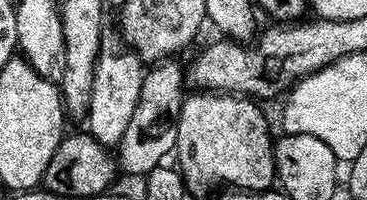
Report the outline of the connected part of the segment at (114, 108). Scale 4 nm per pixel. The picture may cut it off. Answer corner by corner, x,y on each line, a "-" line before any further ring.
110,26
103,27
101,48
98,50
96,68
93,70
92,91
86,113
87,131
102,146
117,147
123,138
124,129
128,128
132,113
139,102
144,74
142,60
126,46
121,35
115,29
110,29

